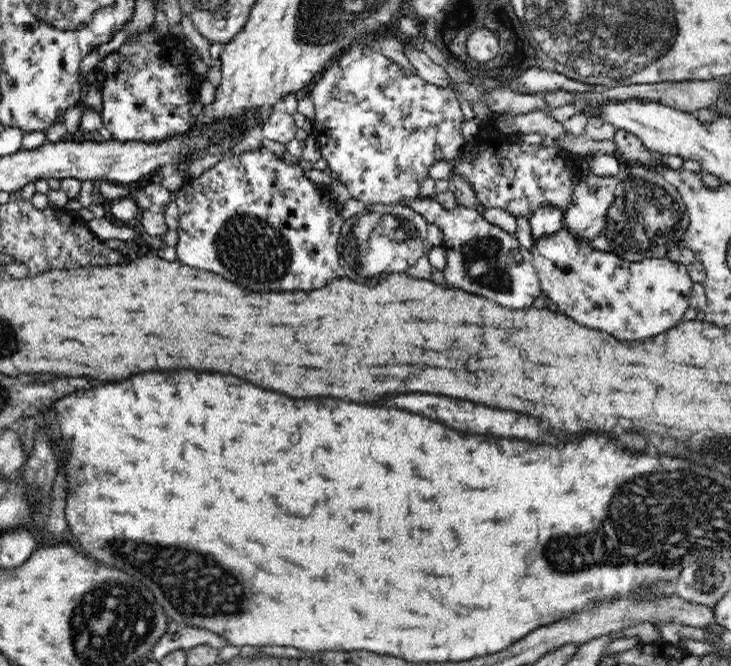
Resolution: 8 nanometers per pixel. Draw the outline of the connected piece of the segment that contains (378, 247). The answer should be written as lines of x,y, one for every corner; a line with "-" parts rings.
396,204
368,205
358,215
344,219
339,236
341,275
360,284
376,284
380,278
392,273
406,273
414,279
430,279
431,266
426,262
429,254
427,226
429,222
413,208

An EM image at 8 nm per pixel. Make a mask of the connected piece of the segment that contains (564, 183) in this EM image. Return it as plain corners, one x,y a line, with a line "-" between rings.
486,119
483,121
480,136
468,141
460,156
452,162
451,174
465,178
472,185
474,194
485,208
502,208
515,218
522,216
528,219
536,208
544,205
556,205
565,212
568,204
571,203
571,196
577,183
574,180
575,172
572,169
575,157
552,144
548,147
541,144
526,144
516,134
502,133
499,129
491,128

